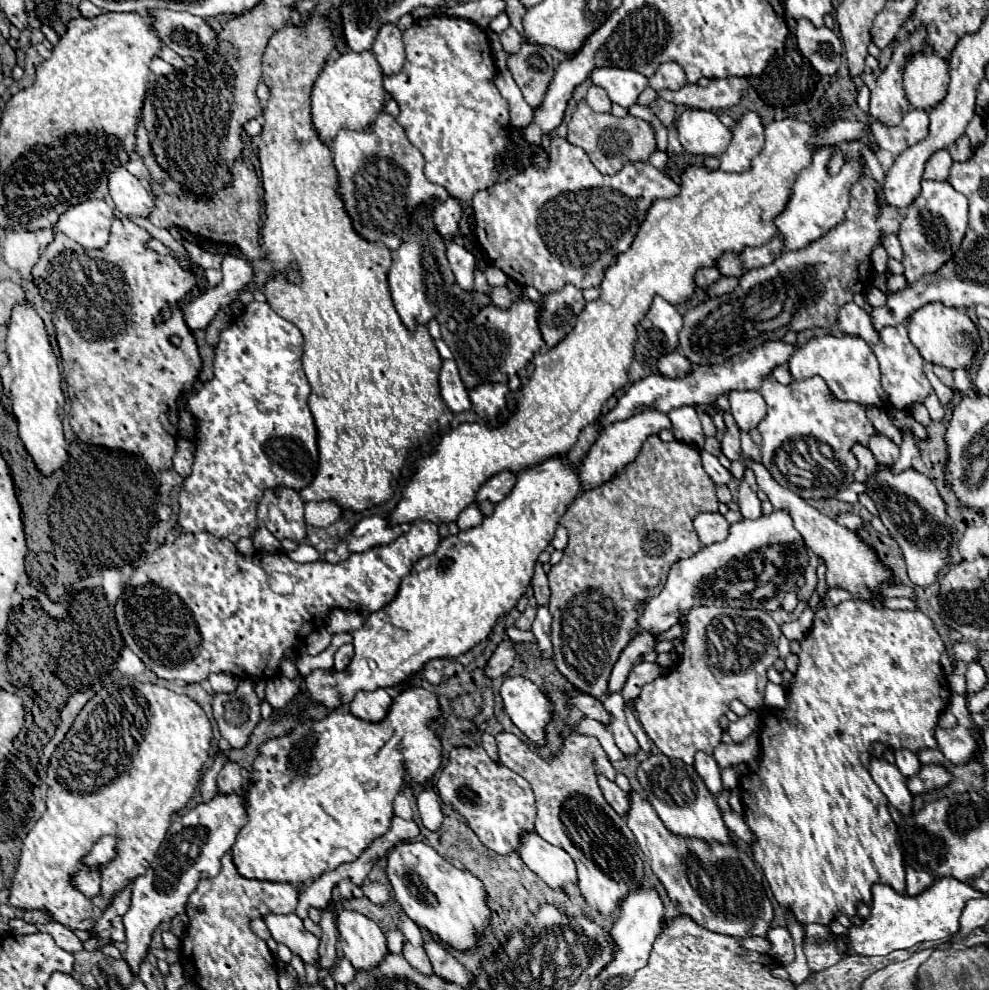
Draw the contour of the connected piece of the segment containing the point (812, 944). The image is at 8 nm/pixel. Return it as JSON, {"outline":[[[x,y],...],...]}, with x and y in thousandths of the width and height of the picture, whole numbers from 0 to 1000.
{"outline":[[[815,934],[815,944],[813,944],[813,963],[817,969],[817,975],[821,981],[835,979],[843,973],[847,973],[853,967],[853,955],[847,959],[839,953],[841,940],[835,934]]]}

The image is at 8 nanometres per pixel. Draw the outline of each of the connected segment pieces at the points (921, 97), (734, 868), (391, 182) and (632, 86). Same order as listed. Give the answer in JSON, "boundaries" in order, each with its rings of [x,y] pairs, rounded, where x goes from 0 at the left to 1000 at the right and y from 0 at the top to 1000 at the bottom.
{"boundaries":[[[[924,56],[914,68],[914,92],[918,104],[926,110],[940,110],[957,94],[959,66],[946,56]]],[[[637,801],[635,835],[653,864],[661,884],[692,924],[700,926],[712,938],[744,948],[775,944],[783,920],[779,920],[772,888],[760,866],[746,860],[742,854],[712,852],[677,841],[659,813],[645,801]]],[[[386,112],[372,132],[346,130],[334,144],[338,169],[344,179],[344,195],[358,229],[374,243],[388,243],[392,252],[400,252],[415,239],[415,215],[435,199],[451,199],[451,191],[439,187],[429,177],[429,159],[413,142],[408,130],[396,116]]],[[[601,70],[597,74],[597,80],[601,86],[607,86],[619,104],[627,108],[637,108],[643,104],[649,90],[655,86],[655,80],[649,74],[643,74],[639,70]]]]}

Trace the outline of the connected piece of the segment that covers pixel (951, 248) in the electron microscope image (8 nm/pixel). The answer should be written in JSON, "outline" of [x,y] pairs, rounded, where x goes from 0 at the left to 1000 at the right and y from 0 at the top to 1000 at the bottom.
{"outline":[[[932,183],[932,193],[928,201],[916,211],[914,223],[908,233],[908,241],[914,252],[914,280],[918,286],[928,284],[936,276],[944,276],[952,266],[957,266],[969,252],[975,233],[979,229],[979,203],[969,195],[959,183]]]}

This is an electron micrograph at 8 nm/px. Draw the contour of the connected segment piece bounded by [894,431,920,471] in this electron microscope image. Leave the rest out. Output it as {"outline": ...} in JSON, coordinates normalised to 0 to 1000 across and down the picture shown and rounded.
{"outline":[[[914,435],[914,447],[910,449],[910,464],[904,468],[904,476],[914,476],[918,472],[922,472],[922,464],[928,462],[928,452],[922,445],[922,437]]]}

